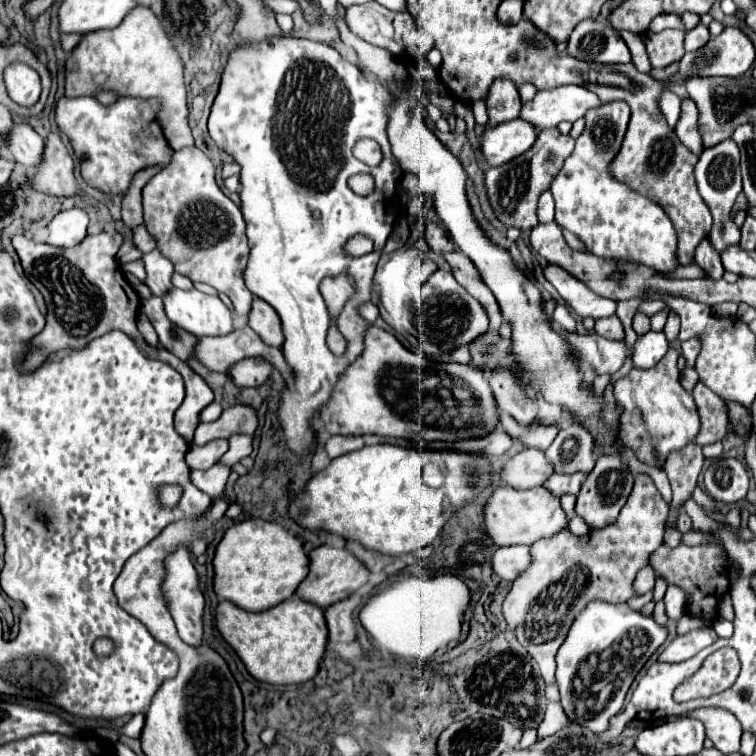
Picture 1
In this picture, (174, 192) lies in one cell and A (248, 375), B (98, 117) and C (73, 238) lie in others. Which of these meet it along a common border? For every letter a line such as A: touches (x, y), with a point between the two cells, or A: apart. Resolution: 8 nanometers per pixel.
A: apart
B: touches (169, 160)
C: apart

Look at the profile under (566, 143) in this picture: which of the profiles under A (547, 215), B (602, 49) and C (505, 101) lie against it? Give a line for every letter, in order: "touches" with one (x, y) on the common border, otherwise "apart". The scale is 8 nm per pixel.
A: touches (537, 205)
B: apart
C: apart

